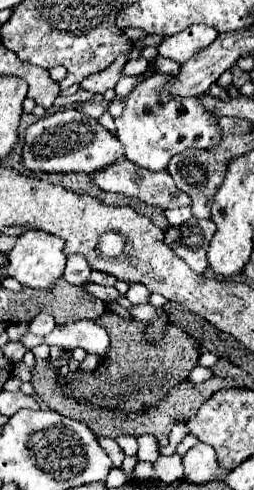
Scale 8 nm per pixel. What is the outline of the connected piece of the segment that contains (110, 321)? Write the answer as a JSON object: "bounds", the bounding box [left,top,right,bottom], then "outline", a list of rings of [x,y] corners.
{"bounds":[59,313,201,413],"outline":[[[105,313],[95,319],[95,323],[109,333],[109,353],[103,357],[95,371],[69,373],[59,381],[63,387],[69,387],[65,389],[65,395],[71,395],[79,403],[93,405],[95,409],[107,407],[121,413],[141,413],[143,409],[153,407],[169,393],[171,387],[183,383],[189,377],[201,355],[197,341],[177,325],[169,325],[169,329],[165,329],[165,341],[153,349],[153,345],[145,345],[145,335],[141,333],[143,321]]]}

